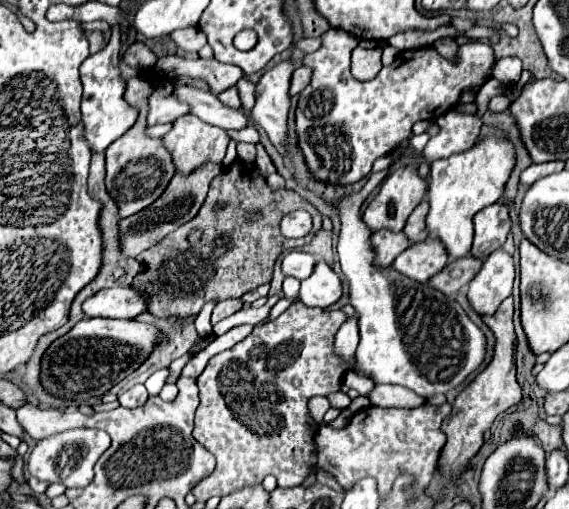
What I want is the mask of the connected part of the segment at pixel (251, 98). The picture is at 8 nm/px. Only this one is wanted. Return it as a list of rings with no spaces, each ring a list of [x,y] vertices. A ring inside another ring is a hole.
[[[241,79],[237,83],[237,89],[239,89],[239,95],[241,95],[243,105],[255,105],[255,85],[251,81]]]

